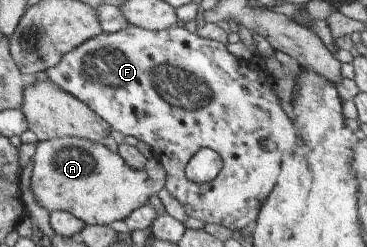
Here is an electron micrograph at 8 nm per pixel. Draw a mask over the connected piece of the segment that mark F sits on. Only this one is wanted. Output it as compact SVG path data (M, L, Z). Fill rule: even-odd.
M132 25L123 28L121 31L113 33L101 33L89 40L85 40L83 44L79 44L77 48L67 52L59 60L58 64L55 64L52 68L45 70L40 76L47 78L49 82L53 80L53 84L69 94L73 94L75 98L79 98L83 104L89 106L101 118L105 120L105 123L117 130L122 135L133 136L137 141L145 142L147 146L155 154L155 158L162 166L165 172L164 188L183 206L185 214L190 218L199 220L203 223L212 223L216 226L225 226L228 230L238 231L239 228L243 228L255 220L261 204L267 199L269 192L275 186L279 172L280 172L280 158L284 154L291 154L295 150L298 141L297 134L295 133L292 122L287 118L285 112L281 110L279 106L279 98L277 98L272 87L275 79L268 71L255 70L248 68L249 62L247 60L237 60L234 56L229 54L226 50L226 46L209 38L202 38L198 36L190 27L175 27L171 26L166 30L149 31L140 27ZM201 149L210 149L215 152L221 160L221 170L219 174L213 178L210 182L201 184L195 184L195 182L189 182L185 178L184 169L187 162Z

